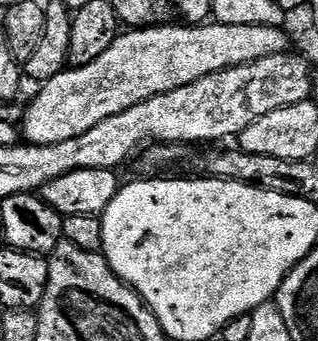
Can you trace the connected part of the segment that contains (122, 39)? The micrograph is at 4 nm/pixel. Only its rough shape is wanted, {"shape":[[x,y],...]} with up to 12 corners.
{"shape":[[278,27],[128,29],[27,104],[22,135],[70,141],[210,73],[282,55]]}

